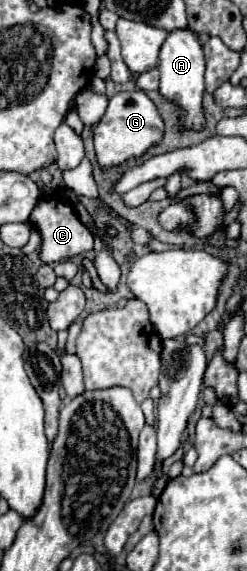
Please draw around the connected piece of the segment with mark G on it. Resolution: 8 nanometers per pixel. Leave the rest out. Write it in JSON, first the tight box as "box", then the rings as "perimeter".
{"box":[93,90,165,170],"perimeter":[[[143,90],[133,92],[117,92],[107,106],[107,112],[99,120],[99,124],[93,130],[95,134],[95,154],[97,162],[103,170],[121,166],[131,158],[143,156],[149,148],[157,146],[163,140],[165,124],[155,108],[155,104],[147,98]]]}

